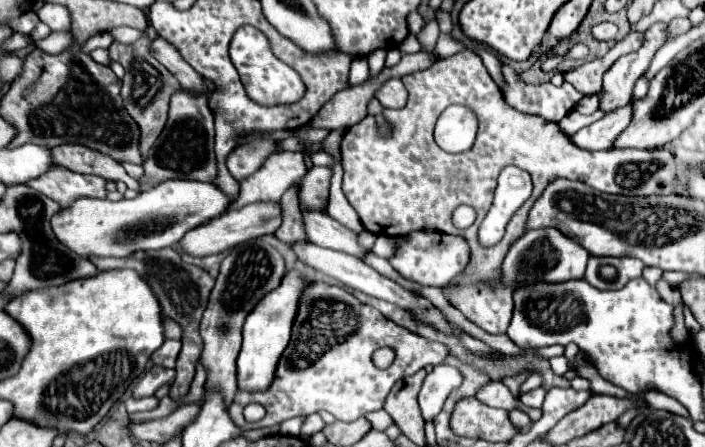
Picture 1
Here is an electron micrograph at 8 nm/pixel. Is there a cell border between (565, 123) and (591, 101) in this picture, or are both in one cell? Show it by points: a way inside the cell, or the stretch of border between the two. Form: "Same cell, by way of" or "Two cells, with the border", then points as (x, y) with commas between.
Two cells, with the border (574, 110), (578, 111), (583, 116), (590, 116), (594, 114), (599, 108)

